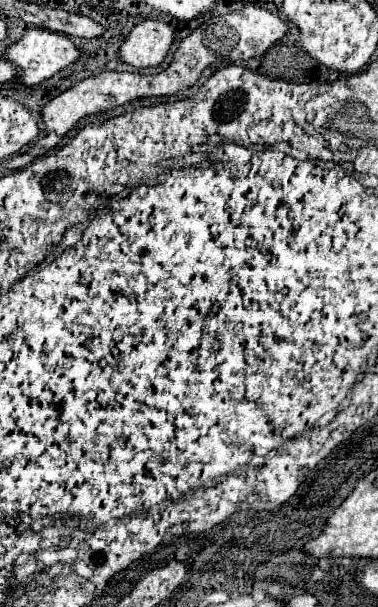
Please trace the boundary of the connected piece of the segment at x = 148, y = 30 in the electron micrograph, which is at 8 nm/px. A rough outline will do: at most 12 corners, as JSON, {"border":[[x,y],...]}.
{"border":[[141,21],[119,57],[157,67],[173,41],[163,21]]}

